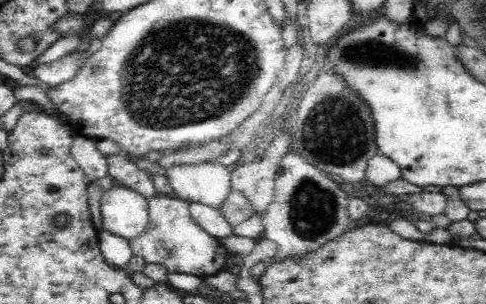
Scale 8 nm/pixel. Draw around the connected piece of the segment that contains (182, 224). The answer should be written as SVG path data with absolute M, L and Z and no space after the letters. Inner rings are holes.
M167 194L149 197L147 202L147 228L129 240L133 255L143 258L147 264L163 265L168 273L187 273L203 278L228 270L232 261L228 250L218 238L210 236L194 222L188 209L189 202Z

